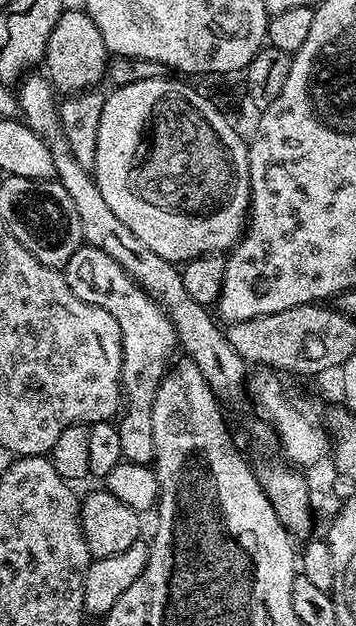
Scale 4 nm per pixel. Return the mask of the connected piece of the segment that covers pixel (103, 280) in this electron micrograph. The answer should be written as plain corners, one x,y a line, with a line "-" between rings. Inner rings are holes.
86,243
80,245
61,272
69,283
69,291
77,295
77,299
109,311
109,315
117,319
119,342
123,348
123,361
119,365
122,405
117,417
123,460
151,465
155,459
153,399
157,387
172,368
174,353
177,353
171,316
123,270
113,255
105,255
105,251
97,247

